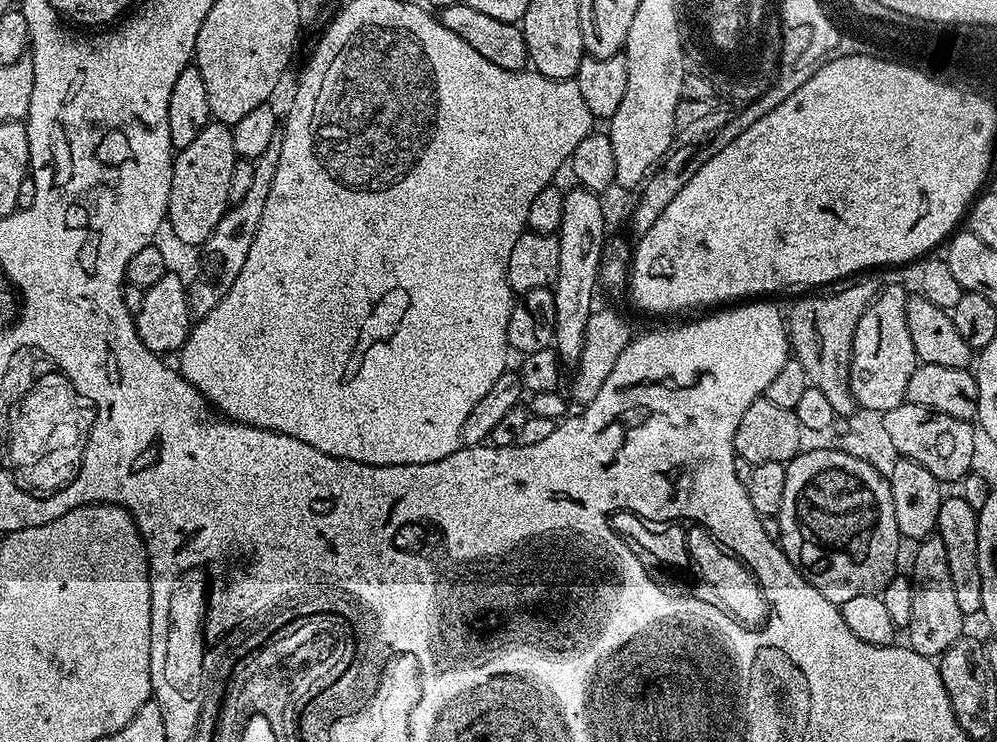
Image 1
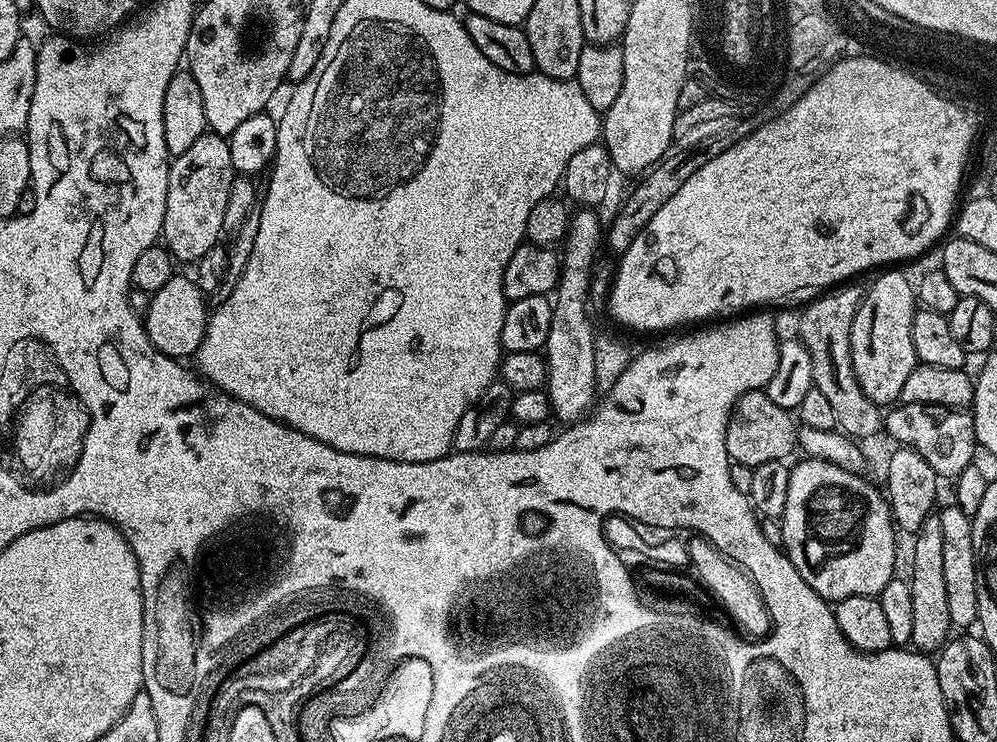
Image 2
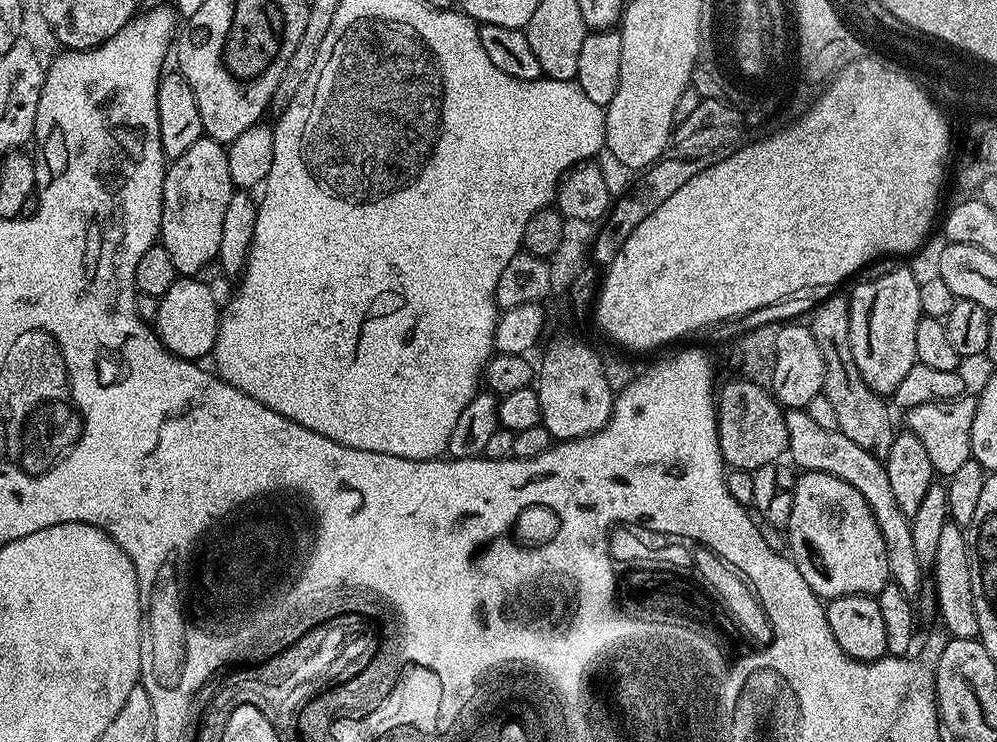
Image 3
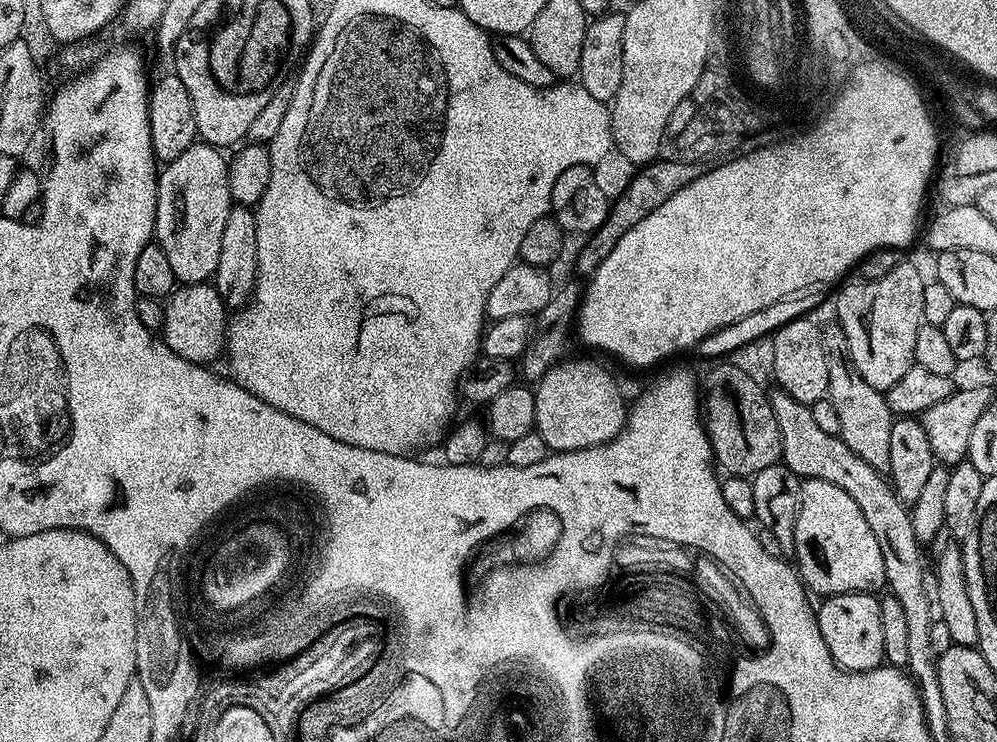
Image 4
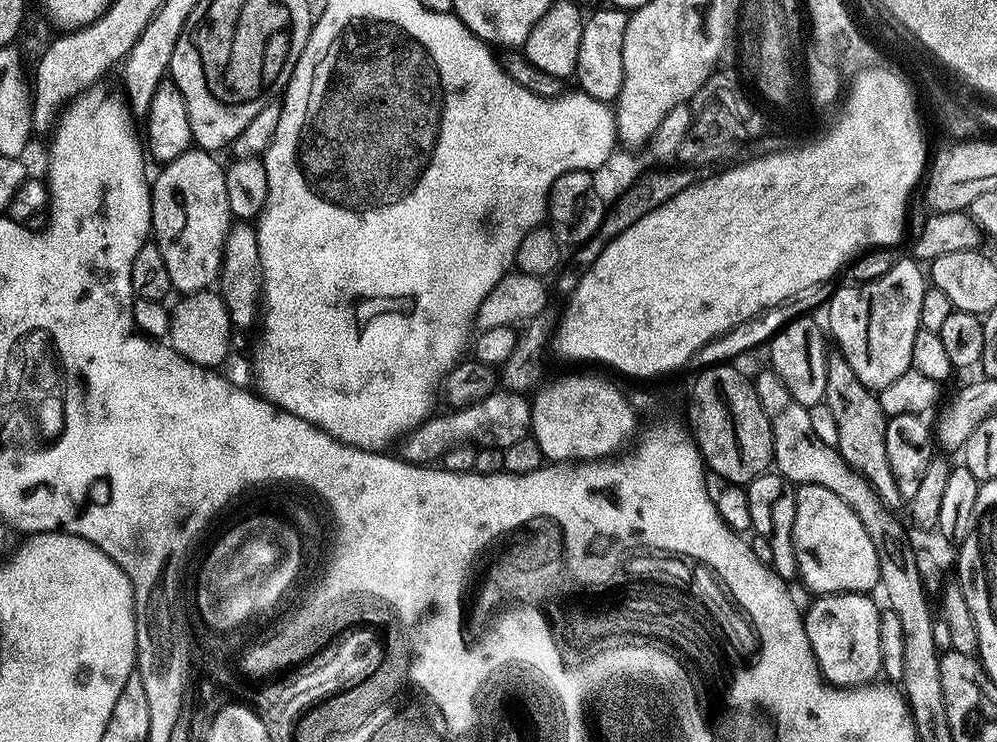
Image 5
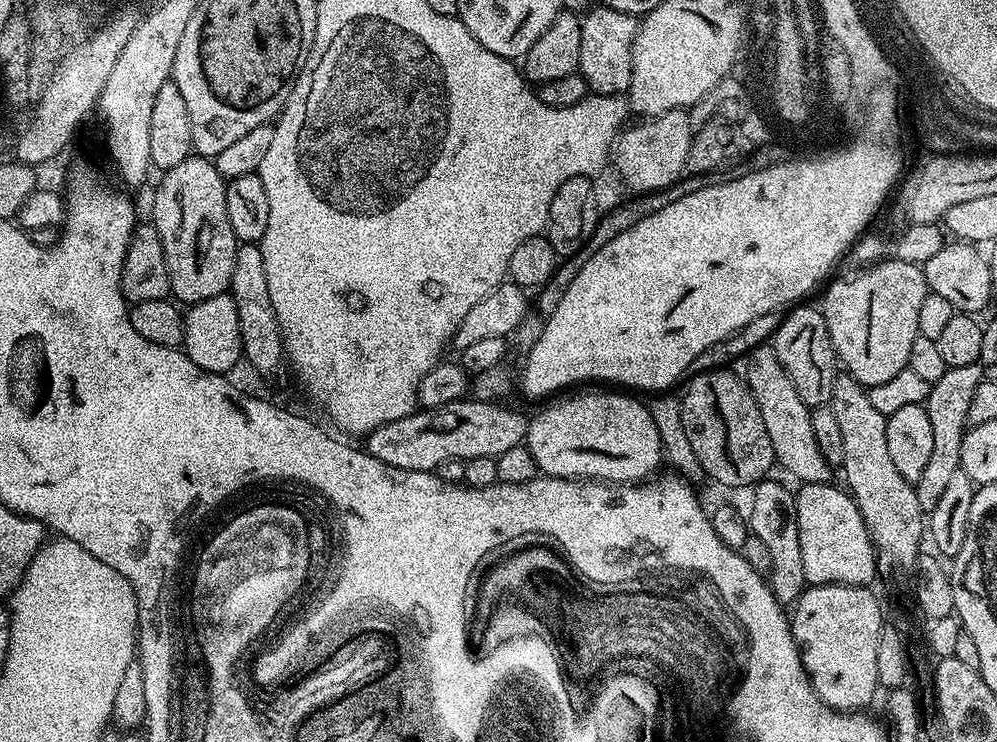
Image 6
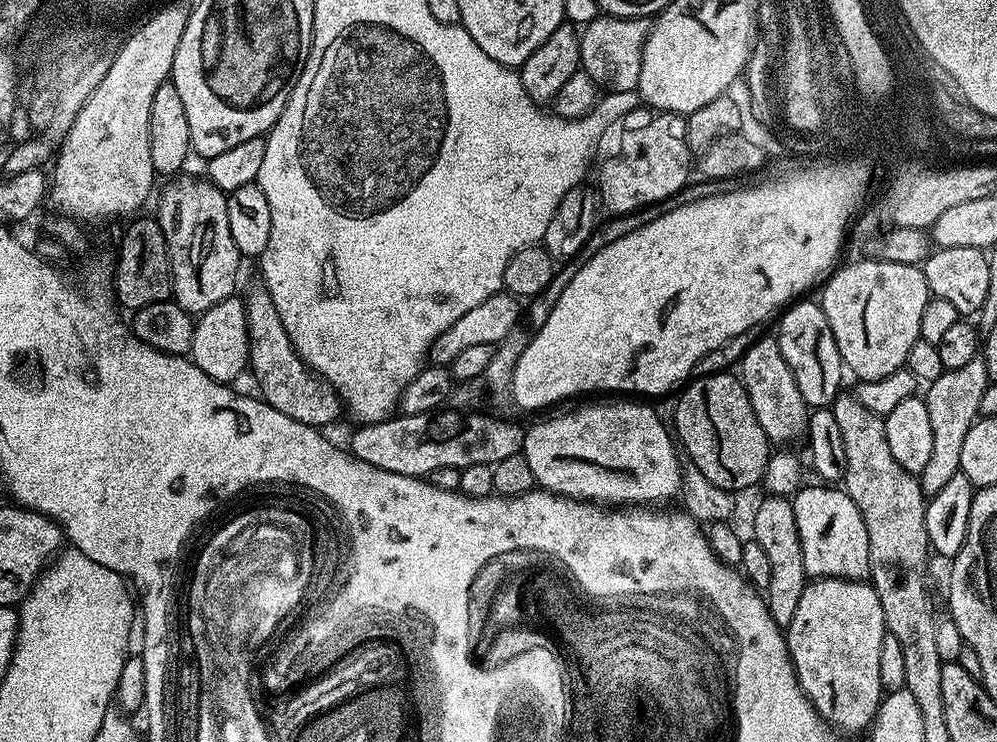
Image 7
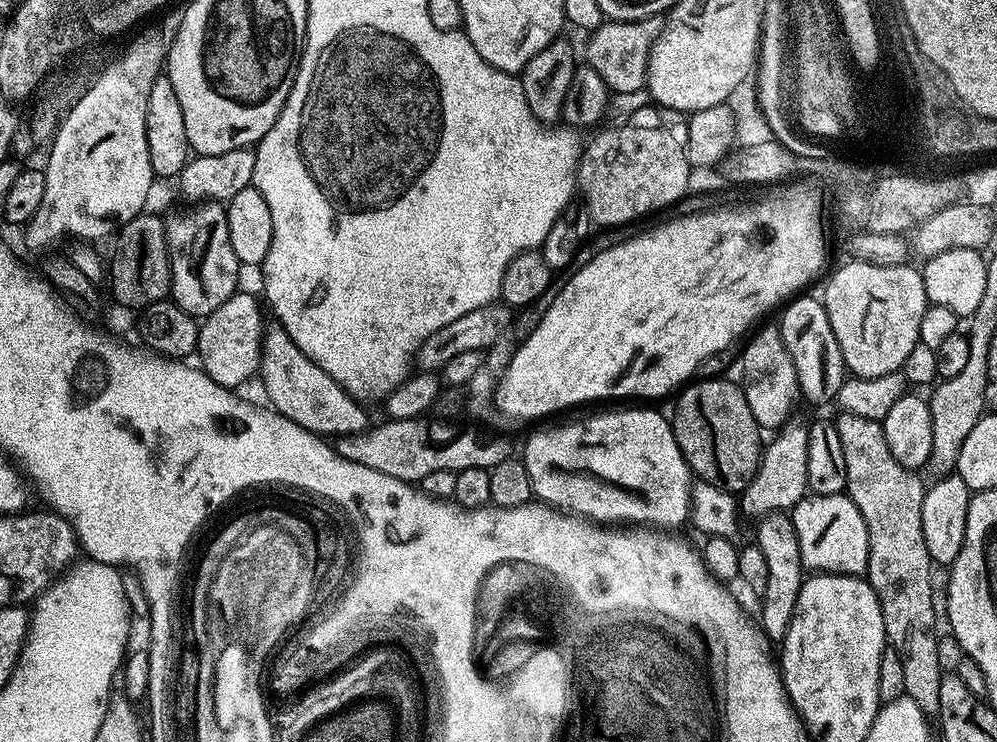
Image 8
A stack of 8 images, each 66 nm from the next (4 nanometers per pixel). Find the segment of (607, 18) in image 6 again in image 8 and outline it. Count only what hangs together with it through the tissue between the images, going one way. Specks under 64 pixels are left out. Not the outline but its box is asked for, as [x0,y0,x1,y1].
[587,16,665,94]

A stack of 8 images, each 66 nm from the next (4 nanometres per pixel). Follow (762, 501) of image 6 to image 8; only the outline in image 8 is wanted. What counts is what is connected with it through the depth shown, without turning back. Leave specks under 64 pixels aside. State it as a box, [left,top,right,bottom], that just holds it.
[754,513,806,641]

